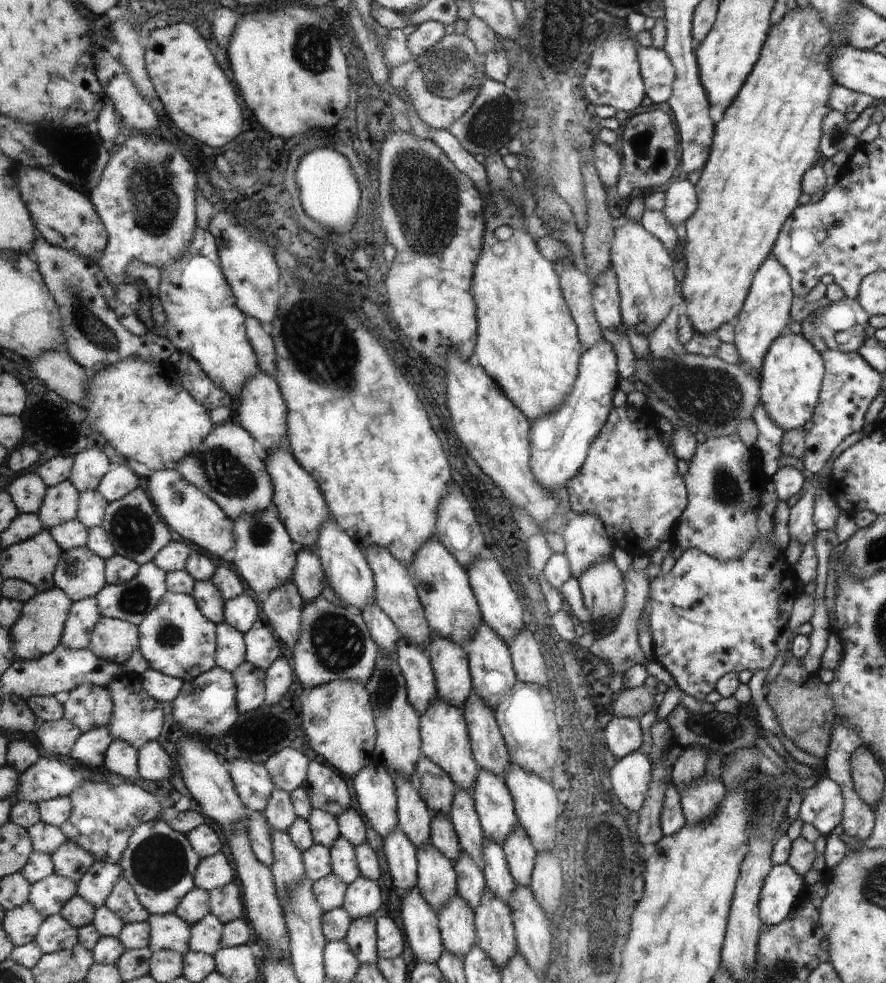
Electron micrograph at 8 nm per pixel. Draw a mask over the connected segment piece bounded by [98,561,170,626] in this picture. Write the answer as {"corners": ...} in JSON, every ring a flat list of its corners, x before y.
{"corners":[[147,563,141,566,141,574,131,583,124,585,109,585,100,592,99,604,103,615,106,617,113,617,114,619,123,619,124,621,131,621,137,626,141,626,156,608,160,607,163,599,169,594,169,587,167,584,168,573,166,573,159,565]]}

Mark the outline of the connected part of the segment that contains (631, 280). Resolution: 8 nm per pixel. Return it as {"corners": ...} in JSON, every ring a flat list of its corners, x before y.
{"corners":[[624,220,622,226,614,228,609,254,611,270,617,279,623,324,647,336,667,319,673,308,670,296,677,285,672,260,662,242,634,220]]}

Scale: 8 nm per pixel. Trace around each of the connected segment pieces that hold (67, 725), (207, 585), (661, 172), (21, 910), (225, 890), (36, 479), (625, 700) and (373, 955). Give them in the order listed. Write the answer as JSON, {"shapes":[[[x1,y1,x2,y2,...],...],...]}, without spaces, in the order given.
{"shapes":[[[67,717,46,721,37,731,37,738,44,750,60,756,72,756,76,744,84,735,83,729]],[[198,580,193,596,199,601,200,609,203,610,204,615,209,620,214,621,218,626,227,621,228,600,224,597,223,590,215,584,214,580]],[[662,110,630,115,622,132,620,151,623,153,624,176,617,185,621,198,644,196,654,188,664,186,672,178,678,165,676,128]],[[27,903,7,912,4,928,20,947,37,941,46,922,47,917,33,903]],[[228,884,211,892,212,913,224,922,224,925,240,919,245,912,242,894,238,884]],[[22,473,10,486,12,494,21,513,40,513,44,507,49,487,39,473]],[[644,685,634,689,623,688,619,695,618,700,613,704,614,717,639,720,647,711,657,706,654,700,658,696,657,693]],[[376,914,359,917,349,927,345,940,360,964,374,963,379,959,377,920]]]}

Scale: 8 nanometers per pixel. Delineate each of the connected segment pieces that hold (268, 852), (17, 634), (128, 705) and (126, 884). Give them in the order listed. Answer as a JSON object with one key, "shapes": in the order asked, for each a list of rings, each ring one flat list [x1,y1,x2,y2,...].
{"shapes":[[[257,811,249,812,248,818,248,837,253,854,261,864,264,864,264,867,270,868,275,862,275,858,269,823,265,820,264,814]],[[54,588,52,591,39,592,30,603,25,604,23,618,12,630,16,655,19,659,42,659,53,654,62,644,72,608,75,602,62,589]],[[126,665,117,679,108,687,115,703,115,712,109,728,115,740,130,742,140,750,148,742,156,741,164,730,164,702,158,701,145,688,144,677,140,673,131,672]],[[125,876,119,881,115,892,112,892,107,906,122,916,126,925,129,923,149,921,152,916,148,908,145,908,144,904,140,901,135,887]]]}

